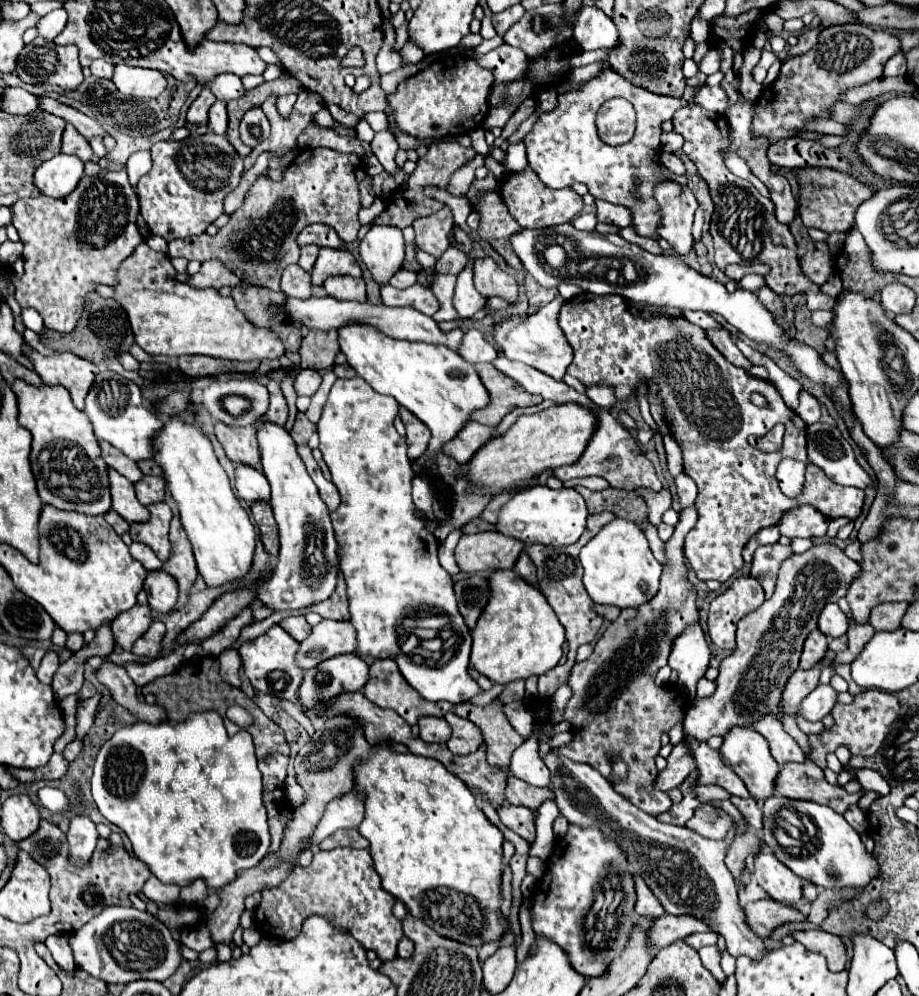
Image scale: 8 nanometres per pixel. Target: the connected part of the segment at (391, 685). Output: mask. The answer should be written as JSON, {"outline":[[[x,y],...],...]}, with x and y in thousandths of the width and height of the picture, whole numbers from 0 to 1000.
{"outline":[[[411,662],[411,664],[405,666],[405,670],[403,670],[403,684],[400,684],[398,690],[396,690],[396,698],[398,698],[398,702],[403,702],[405,706],[409,706],[411,710],[431,714],[444,728],[453,728],[453,724],[455,724],[457,720],[461,720],[461,718],[483,720],[485,714],[492,712],[492,708],[485,706],[485,704],[481,704],[481,706],[468,706],[468,704],[459,702],[459,700],[455,698],[455,694],[450,694],[450,692],[442,686],[442,682],[437,680],[437,676],[433,674],[433,670],[431,670],[431,666],[429,666],[427,662]]]}

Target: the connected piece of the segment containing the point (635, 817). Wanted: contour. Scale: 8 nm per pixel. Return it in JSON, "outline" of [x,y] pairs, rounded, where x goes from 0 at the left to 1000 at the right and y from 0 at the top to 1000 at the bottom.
{"outline":[[[601,752],[592,758],[590,764],[598,772],[601,792],[609,816],[620,826],[629,826],[631,830],[646,828],[655,832],[664,842],[668,842],[679,852],[690,877],[703,885],[712,899],[716,899],[718,907],[725,911],[725,917],[751,919],[760,923],[760,907],[766,907],[768,911],[762,923],[779,939],[786,939],[790,943],[792,957],[797,961],[812,959],[820,965],[829,963],[836,951],[831,949],[831,943],[816,933],[812,919],[803,907],[801,887],[788,866],[788,856],[794,848],[794,842],[799,842],[801,826],[786,844],[764,842],[746,830],[718,826],[714,820],[696,814],[683,802],[670,796],[664,784],[642,768],[609,760]]]}

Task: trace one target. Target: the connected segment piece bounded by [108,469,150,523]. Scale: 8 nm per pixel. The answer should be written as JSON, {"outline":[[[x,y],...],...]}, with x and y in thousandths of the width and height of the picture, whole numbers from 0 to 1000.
{"outline":[[[124,471],[118,473],[120,477],[120,495],[122,495],[122,511],[135,519],[139,525],[157,525],[163,521],[163,513],[150,505],[146,497],[146,487],[128,477]]]}

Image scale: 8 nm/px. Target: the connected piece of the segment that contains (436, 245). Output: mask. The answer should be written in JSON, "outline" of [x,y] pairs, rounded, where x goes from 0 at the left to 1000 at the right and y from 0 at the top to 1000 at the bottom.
{"outline":[[[485,206],[483,210],[453,220],[448,224],[450,234],[453,234],[453,246],[455,250],[479,258],[487,248],[490,248],[490,232],[494,228],[494,220],[492,220],[492,212]]]}

